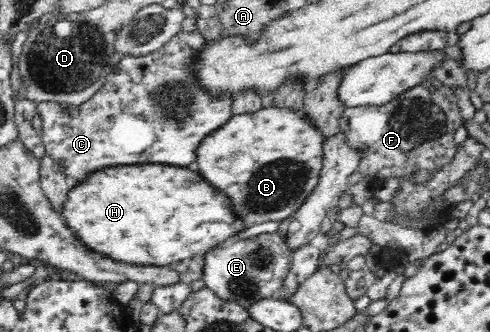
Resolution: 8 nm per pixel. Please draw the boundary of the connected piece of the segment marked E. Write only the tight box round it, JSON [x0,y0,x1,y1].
[202,233,292,308]

